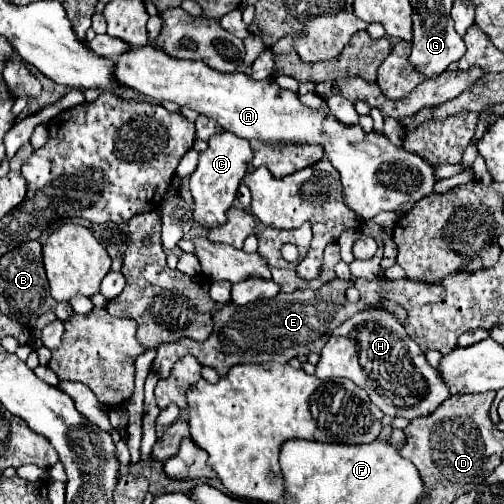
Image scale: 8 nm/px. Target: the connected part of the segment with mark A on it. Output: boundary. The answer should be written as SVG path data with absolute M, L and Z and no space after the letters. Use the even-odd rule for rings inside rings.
M152 44L130 48L126 54L118 56L114 62L114 78L120 80L122 86L150 96L156 102L170 100L178 106L188 106L198 114L216 120L226 132L232 132L238 138L256 138L266 144L306 142L324 146L324 156L340 172L342 192L348 208L362 220L370 220L384 210L394 212L406 200L418 202L420 198L432 194L436 184L432 166L420 156L390 144L386 136L378 136L374 132L364 134L360 126L342 126L332 114L324 116L322 112L312 112L298 100L298 94L282 90L272 78L256 82L242 72L222 74L204 62L172 58ZM408 172L416 172L420 180L410 192L400 188L400 182Z

